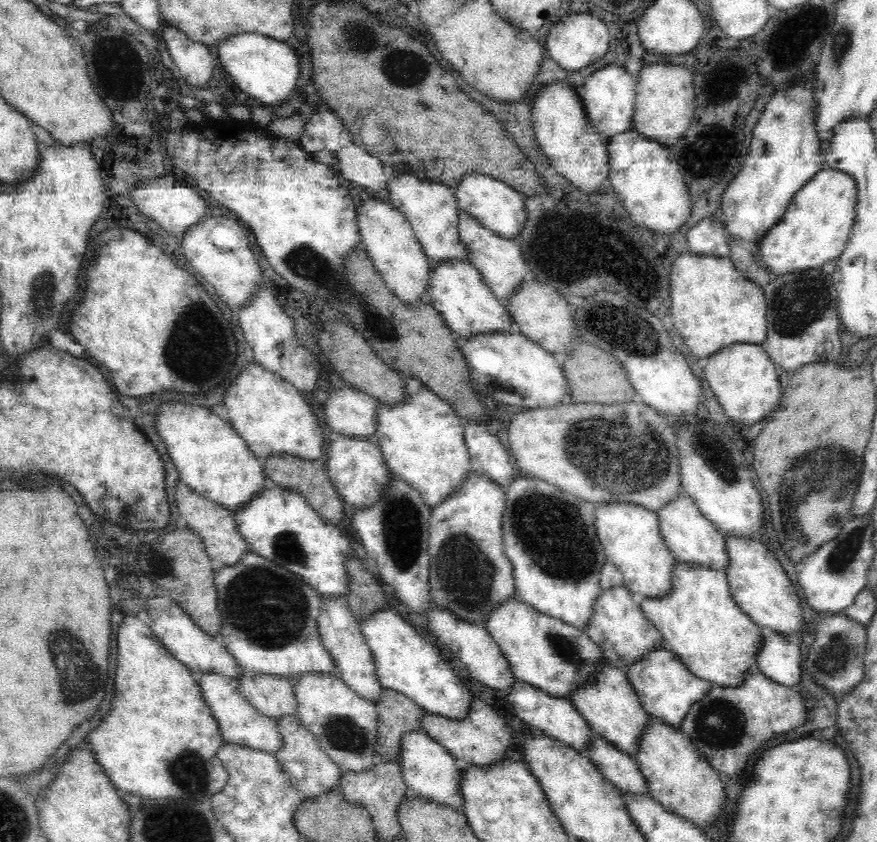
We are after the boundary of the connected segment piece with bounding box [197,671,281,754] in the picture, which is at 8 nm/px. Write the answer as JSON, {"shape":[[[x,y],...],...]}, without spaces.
{"shape":[[[206,671],[197,680],[204,703],[208,705],[209,713],[216,721],[222,739],[226,743],[246,745],[250,748],[272,753],[280,747],[281,738],[276,730],[276,719],[260,714],[237,691],[234,678],[228,675]]]}

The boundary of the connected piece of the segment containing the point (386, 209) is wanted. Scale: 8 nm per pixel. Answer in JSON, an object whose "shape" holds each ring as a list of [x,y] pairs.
{"shape":[[[374,196],[355,204],[355,221],[360,244],[367,252],[379,275],[387,287],[404,303],[414,303],[426,299],[425,288],[431,265],[423,248],[417,243],[411,224],[388,200]]]}

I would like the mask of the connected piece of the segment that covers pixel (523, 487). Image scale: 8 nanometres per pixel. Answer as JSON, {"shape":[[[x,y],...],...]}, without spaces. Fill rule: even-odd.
{"shape":[[[516,475],[505,488],[501,537],[506,559],[512,566],[514,596],[537,611],[584,629],[591,615],[592,603],[601,592],[600,568],[607,561],[595,531],[595,505],[569,492],[560,490],[532,476]]]}

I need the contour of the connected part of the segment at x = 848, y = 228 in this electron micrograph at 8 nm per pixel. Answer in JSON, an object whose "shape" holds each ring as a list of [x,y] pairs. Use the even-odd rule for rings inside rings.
{"shape":[[[823,168],[792,196],[782,220],[758,247],[758,258],[777,276],[819,269],[844,252],[855,223],[858,187],[852,175]]]}

